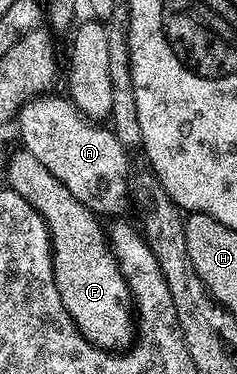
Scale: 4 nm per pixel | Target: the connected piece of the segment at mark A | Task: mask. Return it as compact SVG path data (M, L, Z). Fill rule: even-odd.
M45 95L28 101L20 109L18 122L20 121L20 137L24 140L21 141L23 148L28 149L30 155L34 155L34 159L38 159L38 163L42 163L42 167L46 167L46 171L50 171L50 175L54 175L54 179L58 179L58 183L62 183L62 187L66 187L66 191L70 191L70 195L74 195L74 199L78 199L78 203L85 205L90 212L97 215L105 215L104 213L123 214L120 212L127 205L129 208L130 205L129 150L124 149L122 143L118 143L111 128L100 123L93 123L84 114L78 112L76 106L68 100L67 96L52 96Z

